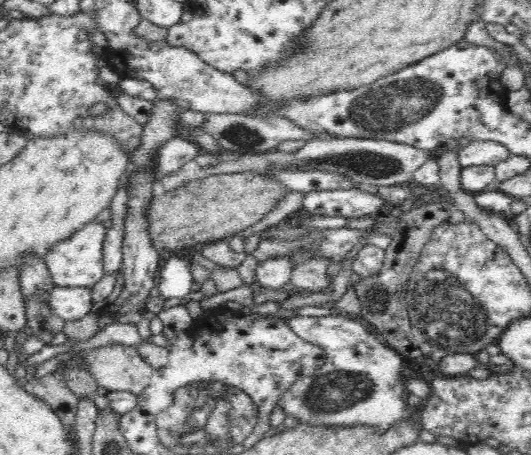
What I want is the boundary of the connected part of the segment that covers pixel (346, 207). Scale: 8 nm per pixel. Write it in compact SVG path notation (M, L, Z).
M335 189L329 191L309 191L305 193L303 201L301 201L301 211L308 212L312 215L326 215L327 217L347 217L355 218L374 216L376 213L386 211L383 203L385 198L378 194L371 194L359 189Z

